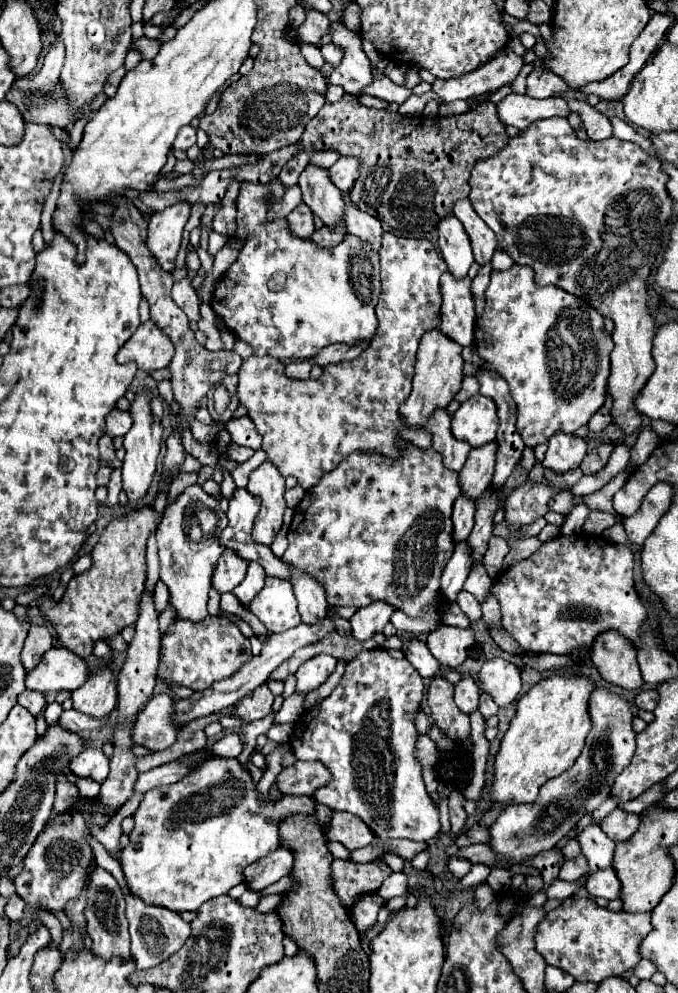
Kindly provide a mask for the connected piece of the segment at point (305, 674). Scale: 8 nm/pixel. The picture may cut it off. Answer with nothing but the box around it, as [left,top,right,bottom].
[295,654,337,694]

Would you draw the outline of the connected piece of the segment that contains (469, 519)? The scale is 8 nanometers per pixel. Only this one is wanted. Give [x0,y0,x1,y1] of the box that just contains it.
[451,496,475,542]

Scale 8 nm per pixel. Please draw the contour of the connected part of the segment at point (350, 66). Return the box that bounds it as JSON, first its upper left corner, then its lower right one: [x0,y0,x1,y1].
[329,22,373,96]

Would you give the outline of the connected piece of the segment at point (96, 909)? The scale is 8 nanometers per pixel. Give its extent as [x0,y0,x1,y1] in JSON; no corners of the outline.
[87,868,129,960]

